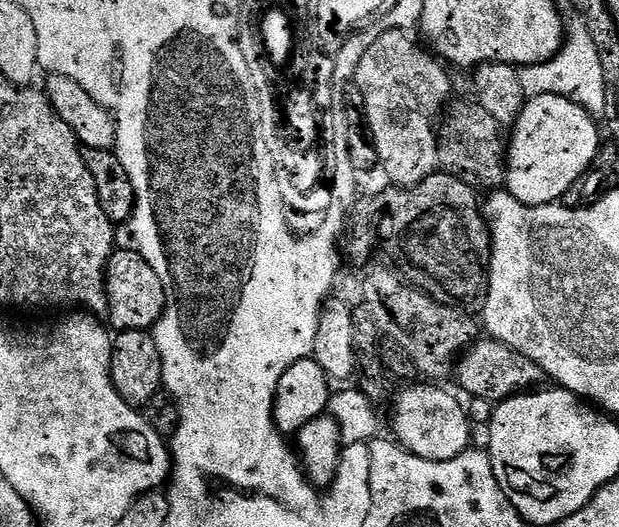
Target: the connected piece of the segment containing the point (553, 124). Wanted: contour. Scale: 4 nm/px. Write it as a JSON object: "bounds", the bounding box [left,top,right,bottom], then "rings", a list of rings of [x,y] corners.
{"bounds":[505,95,603,205],"rings":[[[559,95],[528,98],[519,119],[511,126],[513,138],[510,136],[507,141],[505,185],[508,193],[524,205],[551,205],[560,202],[565,192],[577,184],[587,170],[593,168],[597,151],[603,144],[603,138],[597,134],[597,125],[595,118],[571,99],[563,99]]]}

